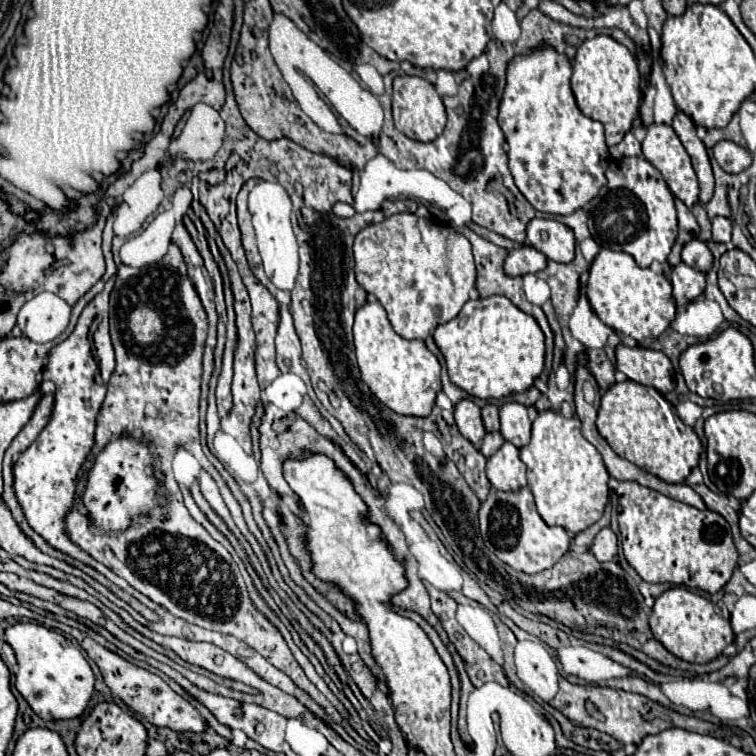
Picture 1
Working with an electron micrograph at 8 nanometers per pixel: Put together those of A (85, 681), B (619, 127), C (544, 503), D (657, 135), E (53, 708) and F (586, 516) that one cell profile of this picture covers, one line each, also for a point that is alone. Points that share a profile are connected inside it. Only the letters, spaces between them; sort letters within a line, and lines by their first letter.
A E
B
C F
D

